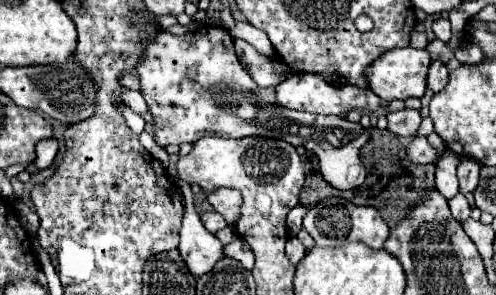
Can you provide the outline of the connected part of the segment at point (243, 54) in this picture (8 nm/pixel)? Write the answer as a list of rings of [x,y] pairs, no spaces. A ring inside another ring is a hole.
[[[235,39],[234,47],[239,60],[248,70],[253,80],[257,82],[257,86],[261,86],[261,88],[275,87],[283,82],[289,74],[293,74],[290,71],[287,72],[286,76],[276,73],[271,68],[271,59],[265,58],[256,50],[253,50],[245,40]]]

